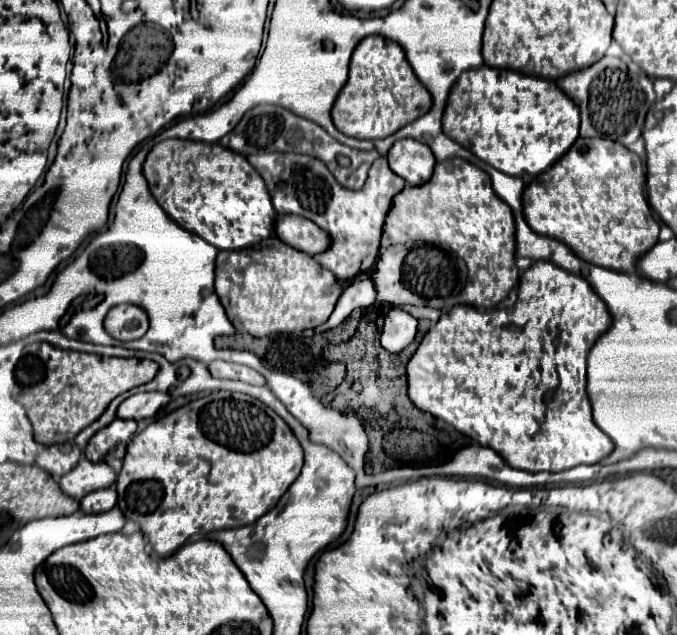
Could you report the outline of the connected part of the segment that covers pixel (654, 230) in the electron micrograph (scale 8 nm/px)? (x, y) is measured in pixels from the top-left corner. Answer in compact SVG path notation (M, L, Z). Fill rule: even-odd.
M579 137L561 161L527 183L523 211L535 233L557 237L583 261L621 273L635 271L637 261L659 241L659 223L645 197L643 163L609 139Z

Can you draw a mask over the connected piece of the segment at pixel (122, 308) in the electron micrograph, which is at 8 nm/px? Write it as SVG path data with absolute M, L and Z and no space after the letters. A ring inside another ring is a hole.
M115 305L105 317L105 329L119 341L131 341L145 335L149 327L147 313L137 305Z

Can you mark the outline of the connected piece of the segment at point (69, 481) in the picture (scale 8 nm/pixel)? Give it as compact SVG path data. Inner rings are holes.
M81 459L75 469L71 469L67 475L59 479L59 485L69 497L79 501L83 495L91 491L111 487L115 479L117 473L107 463L93 463L89 459Z

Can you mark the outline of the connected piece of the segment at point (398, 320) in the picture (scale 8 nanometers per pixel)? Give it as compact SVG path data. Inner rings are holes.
M403 309L385 311L385 327L381 333L381 345L389 353L403 351L417 333L417 319Z

